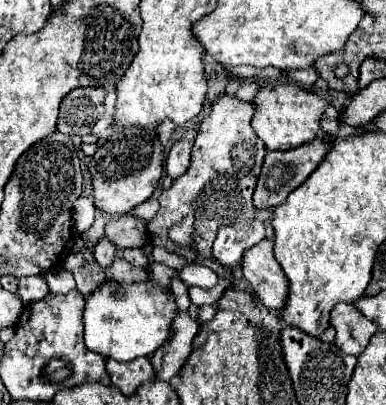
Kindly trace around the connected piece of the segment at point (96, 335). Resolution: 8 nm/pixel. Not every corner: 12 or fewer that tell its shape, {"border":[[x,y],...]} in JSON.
{"border":[[100,284],[86,300],[84,342],[118,362],[164,344],[168,290]]}

